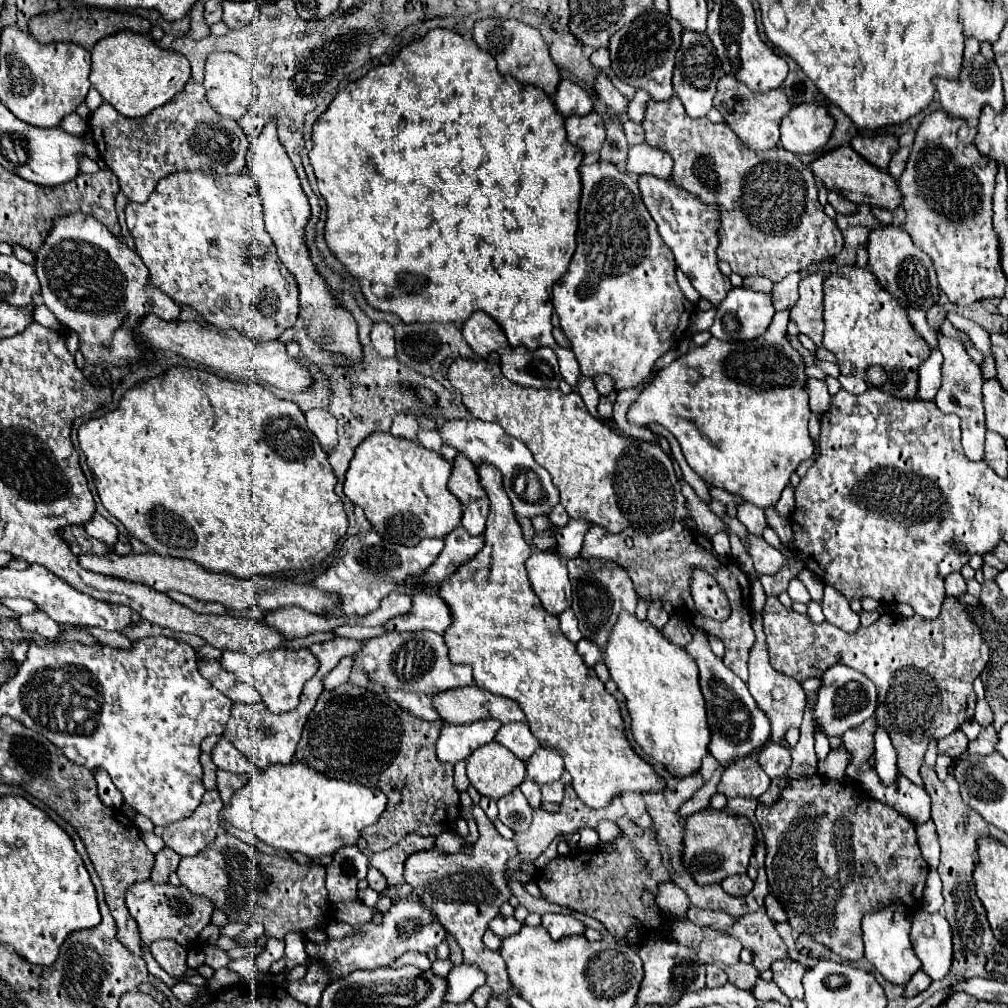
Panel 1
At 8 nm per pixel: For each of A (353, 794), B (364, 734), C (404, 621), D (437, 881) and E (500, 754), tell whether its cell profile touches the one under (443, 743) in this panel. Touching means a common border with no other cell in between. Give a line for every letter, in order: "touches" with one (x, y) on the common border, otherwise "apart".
A: apart
B: touches (435, 749)
C: apart
D: apart
E: touches (479, 747)

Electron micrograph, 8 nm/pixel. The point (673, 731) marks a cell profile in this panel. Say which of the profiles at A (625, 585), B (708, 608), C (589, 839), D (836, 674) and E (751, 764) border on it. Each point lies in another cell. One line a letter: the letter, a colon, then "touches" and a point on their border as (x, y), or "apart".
A: touches (615, 623)
B: apart
C: apart
D: apart
E: apart

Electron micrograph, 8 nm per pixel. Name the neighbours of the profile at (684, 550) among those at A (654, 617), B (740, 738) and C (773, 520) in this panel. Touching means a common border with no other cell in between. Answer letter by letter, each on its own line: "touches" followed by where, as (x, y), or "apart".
A: touches (658, 600)
B: touches (732, 671)
C: apart

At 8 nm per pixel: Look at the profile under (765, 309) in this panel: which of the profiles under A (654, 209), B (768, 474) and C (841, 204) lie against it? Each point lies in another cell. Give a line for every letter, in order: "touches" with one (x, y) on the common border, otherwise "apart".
A: touches (725, 297)
B: touches (746, 340)
C: apart

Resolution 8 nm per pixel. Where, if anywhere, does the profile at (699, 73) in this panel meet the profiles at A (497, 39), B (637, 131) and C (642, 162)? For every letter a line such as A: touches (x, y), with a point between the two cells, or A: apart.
A: apart
B: apart
C: apart

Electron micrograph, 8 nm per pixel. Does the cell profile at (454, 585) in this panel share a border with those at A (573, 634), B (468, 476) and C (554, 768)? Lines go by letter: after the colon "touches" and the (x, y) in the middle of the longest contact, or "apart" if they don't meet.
A: touches (564, 633)
B: touches (479, 479)
C: touches (558, 753)

